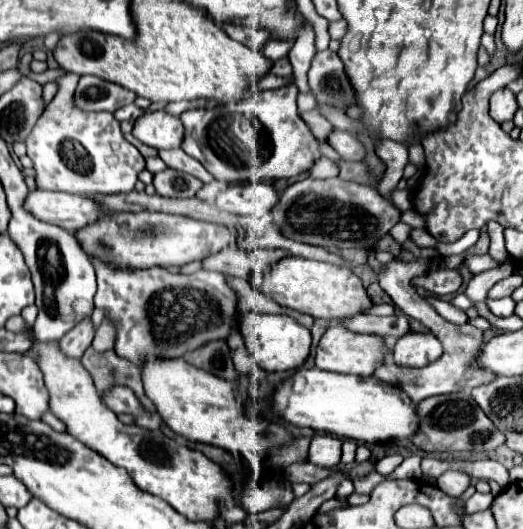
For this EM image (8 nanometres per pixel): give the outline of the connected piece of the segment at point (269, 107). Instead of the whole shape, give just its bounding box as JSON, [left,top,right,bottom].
[181,84,323,182]

